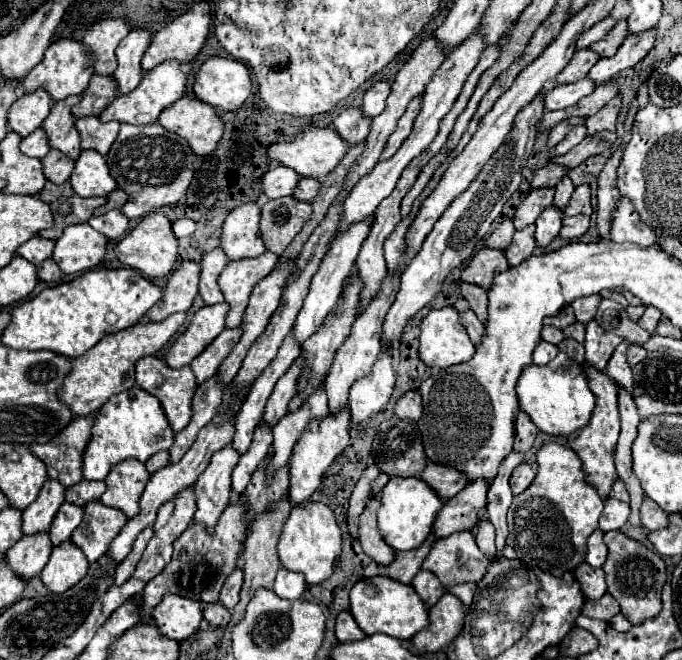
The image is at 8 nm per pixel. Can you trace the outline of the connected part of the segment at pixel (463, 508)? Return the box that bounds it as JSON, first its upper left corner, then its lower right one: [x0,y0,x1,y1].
[433,479,487,537]

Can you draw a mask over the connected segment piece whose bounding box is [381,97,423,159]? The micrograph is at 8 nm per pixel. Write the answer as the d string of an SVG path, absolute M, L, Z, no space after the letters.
M415 97L415 99L409 103L407 111L403 113L403 117L401 117L399 123L397 123L397 129L395 129L393 135L389 137L389 141L387 141L387 145L385 145L383 153L381 153L381 159L389 159L391 155L395 155L395 151L401 147L401 143L409 137L409 133L413 131L413 123L415 123L415 119L417 119L417 115L419 115L419 111L421 111L421 103L423 103L423 97Z

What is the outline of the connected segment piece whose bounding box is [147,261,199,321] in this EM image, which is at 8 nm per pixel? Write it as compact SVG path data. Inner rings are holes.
M183 261L173 275L169 277L167 287L163 289L163 297L151 311L147 311L149 321L163 321L171 313L187 311L199 291L199 263Z

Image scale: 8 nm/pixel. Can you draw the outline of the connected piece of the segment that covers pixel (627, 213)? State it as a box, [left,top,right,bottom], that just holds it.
[609,197,655,245]

